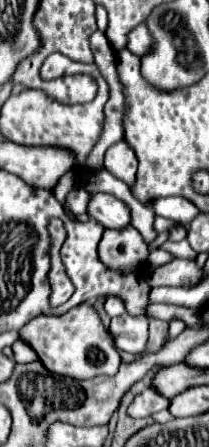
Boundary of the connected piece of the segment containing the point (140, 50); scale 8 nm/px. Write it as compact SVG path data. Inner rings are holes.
M141 24L141 28L137 28L137 32L133 32L133 36L129 36L129 46L127 46L127 48L129 48L135 56L143 58L145 54L149 54L151 44L153 44L151 32L149 32L149 28L147 28L145 24Z

